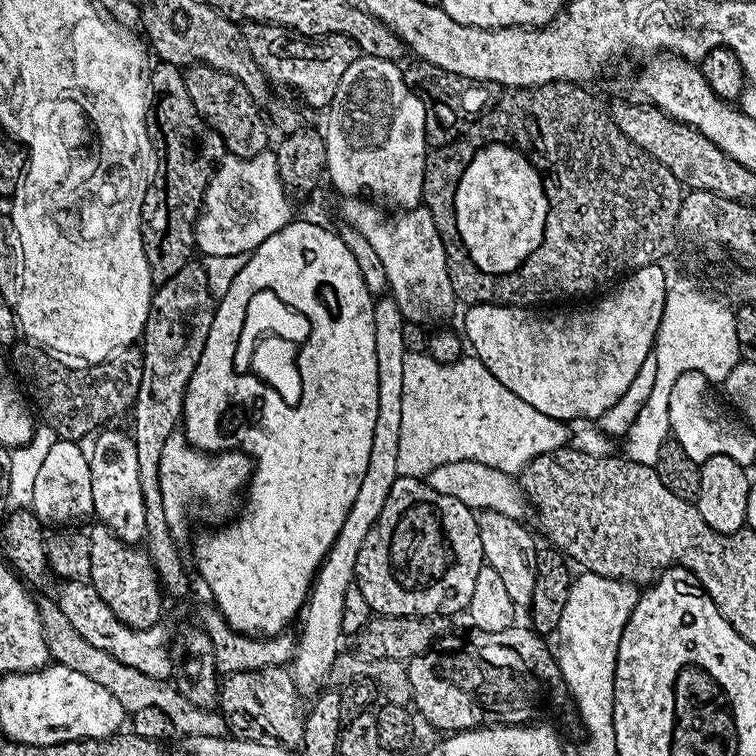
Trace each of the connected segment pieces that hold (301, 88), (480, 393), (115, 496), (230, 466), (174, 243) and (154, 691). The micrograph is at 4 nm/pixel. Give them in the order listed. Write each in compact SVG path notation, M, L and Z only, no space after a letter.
M245 23L242 28L244 41L250 50L257 66L264 71L265 76L273 85L285 84L293 88L306 103L312 108L327 109L331 104L334 94L338 90L338 82L342 82L342 74L350 70L350 66L356 61L358 49L356 43L342 34L330 34L329 36L303 36L300 32L294 32L291 28L284 28L280 24L254 24Z
M408 352L406 354L406 366L402 369L402 434L398 434L398 470L401 476L415 476L417 478L427 477L429 472L433 472L438 466L446 466L446 462L482 462L486 466L494 466L496 470L502 470L509 474L519 474L523 472L531 460L539 456L547 456L556 451L558 448L565 447L570 440L570 428L563 420L550 418L550 414L542 414L542 410L534 410L530 402L522 402L518 394L506 390L482 361L477 360L475 355L464 354L451 364L444 364L442 361L436 361L434 357L425 352Z
M111 428L101 431L91 441L92 448L88 452L94 516L119 540L129 546L136 546L146 537L146 506L142 494L142 478L138 478L138 450L134 450L134 442L127 431L119 432L118 429Z
M177 430L166 438L166 446L162 450L162 462L158 462L158 478L162 490L162 510L166 510L166 522L172 531L172 537L177 542L184 542L188 536L187 516L195 512L204 512L209 508L212 512L228 512L241 499L242 493L247 489L251 478L254 461L246 452L239 450L221 450L211 454L201 452L193 444L189 444L183 431Z
M168 63L157 65L148 74L148 137L152 139L152 151L156 153L156 171L142 202L140 229L152 283L159 286L170 282L170 278L174 278L174 274L193 259L192 252L197 251L196 219L204 205L206 186L226 153L220 135L204 121L198 110L194 110L194 102L190 102L190 94L186 94L183 71Z
M54 602L43 605L42 615L51 659L70 670L78 670L78 674L86 674L86 678L98 682L98 686L106 686L106 690L110 690L110 694L114 694L118 702L122 702L125 713L131 714L143 710L146 706L155 706L170 717L177 733L186 738L222 737L229 733L223 713L194 706L175 683L150 678L150 674L142 674L142 670L134 670L134 666L126 666L126 662L118 662L118 658L106 654L106 650L98 650L98 646L86 642L86 638L82 638L82 634L74 630L70 618L66 618L66 614L62 614L62 610Z

